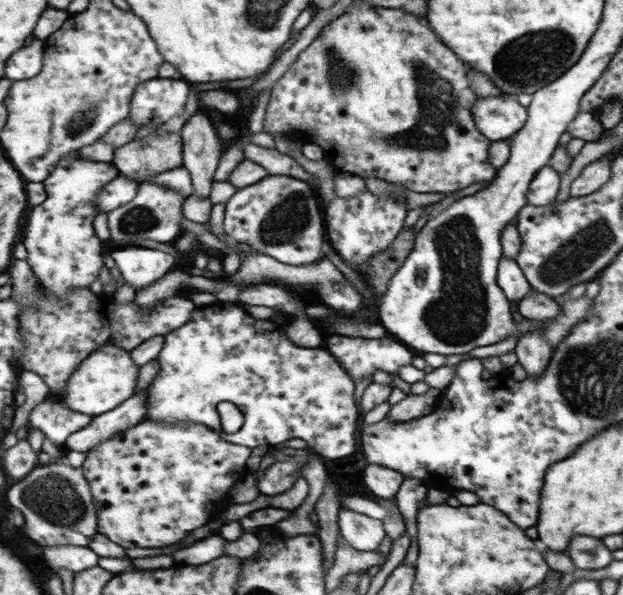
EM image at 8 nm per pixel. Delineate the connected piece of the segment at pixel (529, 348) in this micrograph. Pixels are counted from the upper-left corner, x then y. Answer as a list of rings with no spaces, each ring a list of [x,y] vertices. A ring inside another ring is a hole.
[[[540,330],[528,331],[519,338],[515,349],[517,362],[526,370],[526,378],[542,375],[553,356],[553,348]]]

